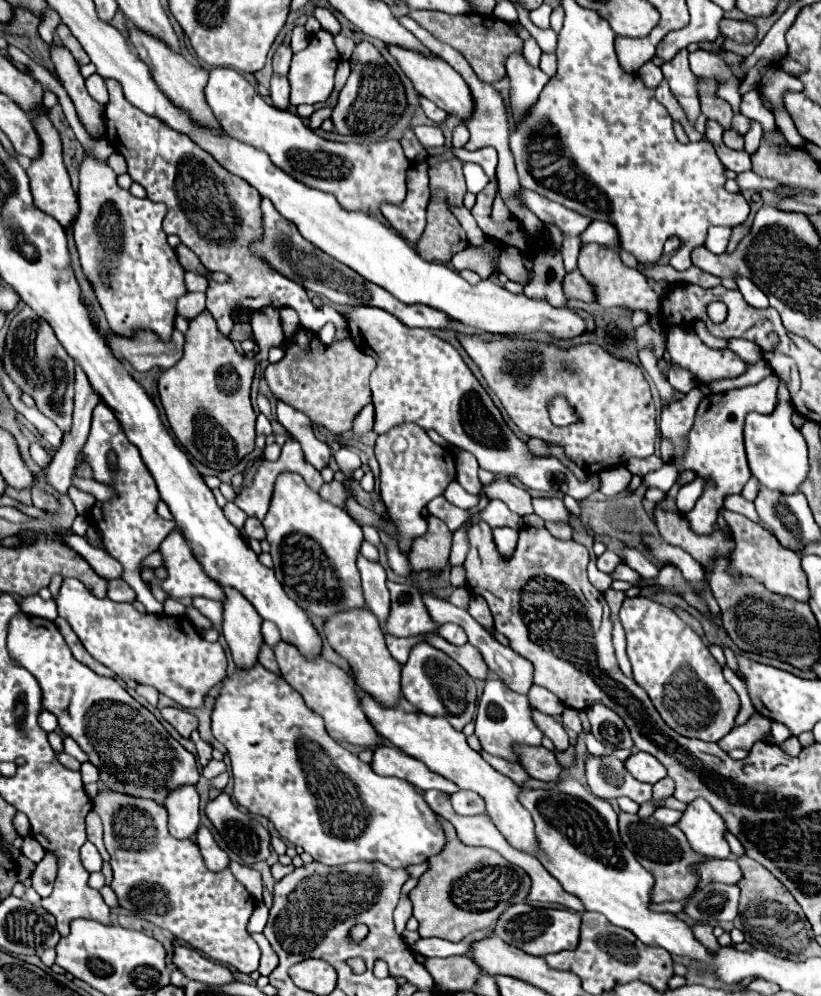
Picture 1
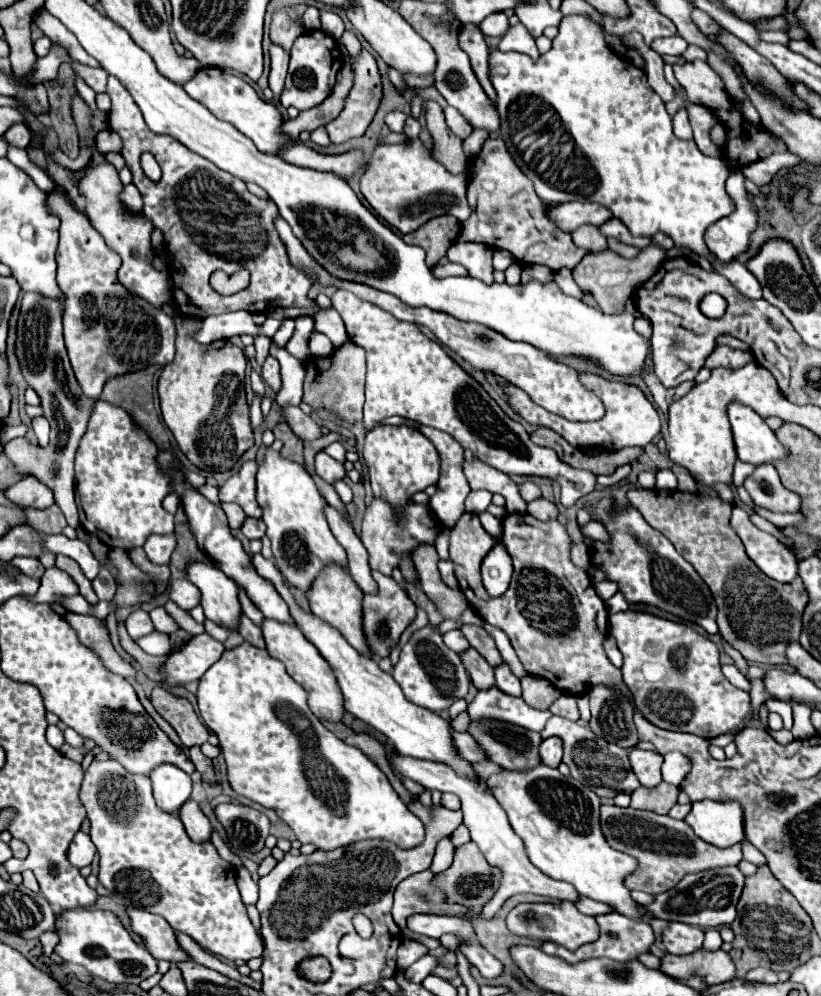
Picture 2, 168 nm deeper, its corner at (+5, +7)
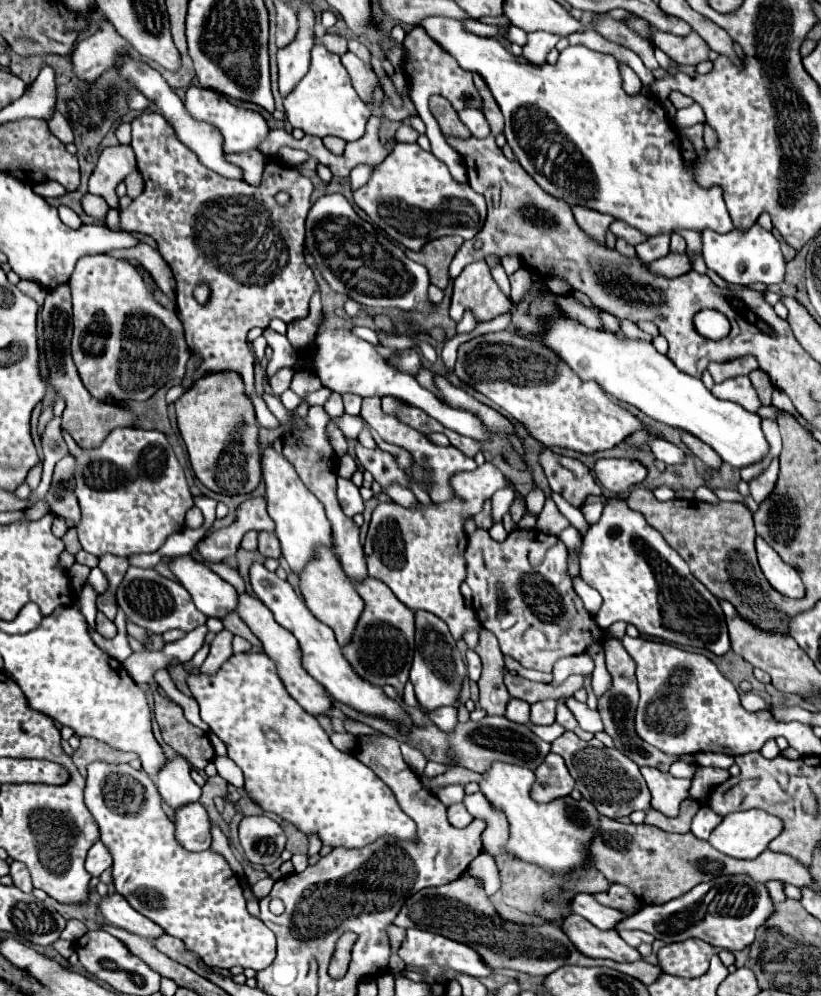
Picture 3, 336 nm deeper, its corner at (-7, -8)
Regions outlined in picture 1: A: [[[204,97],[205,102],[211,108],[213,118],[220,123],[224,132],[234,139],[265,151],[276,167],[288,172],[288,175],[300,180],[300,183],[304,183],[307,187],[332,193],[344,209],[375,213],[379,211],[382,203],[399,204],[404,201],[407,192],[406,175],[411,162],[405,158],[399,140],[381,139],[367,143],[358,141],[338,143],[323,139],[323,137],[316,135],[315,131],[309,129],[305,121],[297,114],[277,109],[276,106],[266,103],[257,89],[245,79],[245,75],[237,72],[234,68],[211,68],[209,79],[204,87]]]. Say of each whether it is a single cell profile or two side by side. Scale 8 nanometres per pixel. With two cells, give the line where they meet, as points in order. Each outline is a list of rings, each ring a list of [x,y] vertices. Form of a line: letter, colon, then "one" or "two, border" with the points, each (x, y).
A: one

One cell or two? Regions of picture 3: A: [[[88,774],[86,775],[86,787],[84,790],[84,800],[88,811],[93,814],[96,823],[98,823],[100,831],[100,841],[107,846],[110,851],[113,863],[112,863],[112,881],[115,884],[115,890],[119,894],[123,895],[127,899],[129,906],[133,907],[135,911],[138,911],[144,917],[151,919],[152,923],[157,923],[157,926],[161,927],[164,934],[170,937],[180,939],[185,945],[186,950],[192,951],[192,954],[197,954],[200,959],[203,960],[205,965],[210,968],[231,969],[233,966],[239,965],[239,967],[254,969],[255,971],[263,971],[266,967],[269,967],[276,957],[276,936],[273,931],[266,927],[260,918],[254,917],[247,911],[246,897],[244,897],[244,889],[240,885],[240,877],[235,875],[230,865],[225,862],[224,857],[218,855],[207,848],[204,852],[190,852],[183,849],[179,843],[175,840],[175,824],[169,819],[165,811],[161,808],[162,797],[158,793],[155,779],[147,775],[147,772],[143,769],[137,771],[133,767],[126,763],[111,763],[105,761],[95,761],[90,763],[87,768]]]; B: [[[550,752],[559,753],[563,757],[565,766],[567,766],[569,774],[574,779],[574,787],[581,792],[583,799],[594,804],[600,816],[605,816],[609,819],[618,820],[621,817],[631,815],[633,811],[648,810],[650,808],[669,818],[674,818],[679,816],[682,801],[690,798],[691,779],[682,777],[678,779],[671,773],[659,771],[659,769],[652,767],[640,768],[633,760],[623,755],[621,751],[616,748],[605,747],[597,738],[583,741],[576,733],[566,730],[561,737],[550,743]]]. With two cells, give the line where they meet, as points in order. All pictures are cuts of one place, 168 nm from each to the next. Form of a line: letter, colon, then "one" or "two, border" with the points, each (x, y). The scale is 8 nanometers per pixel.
A: one
B: two, border (640, 768), (639, 772), (650, 793), (650, 807)

